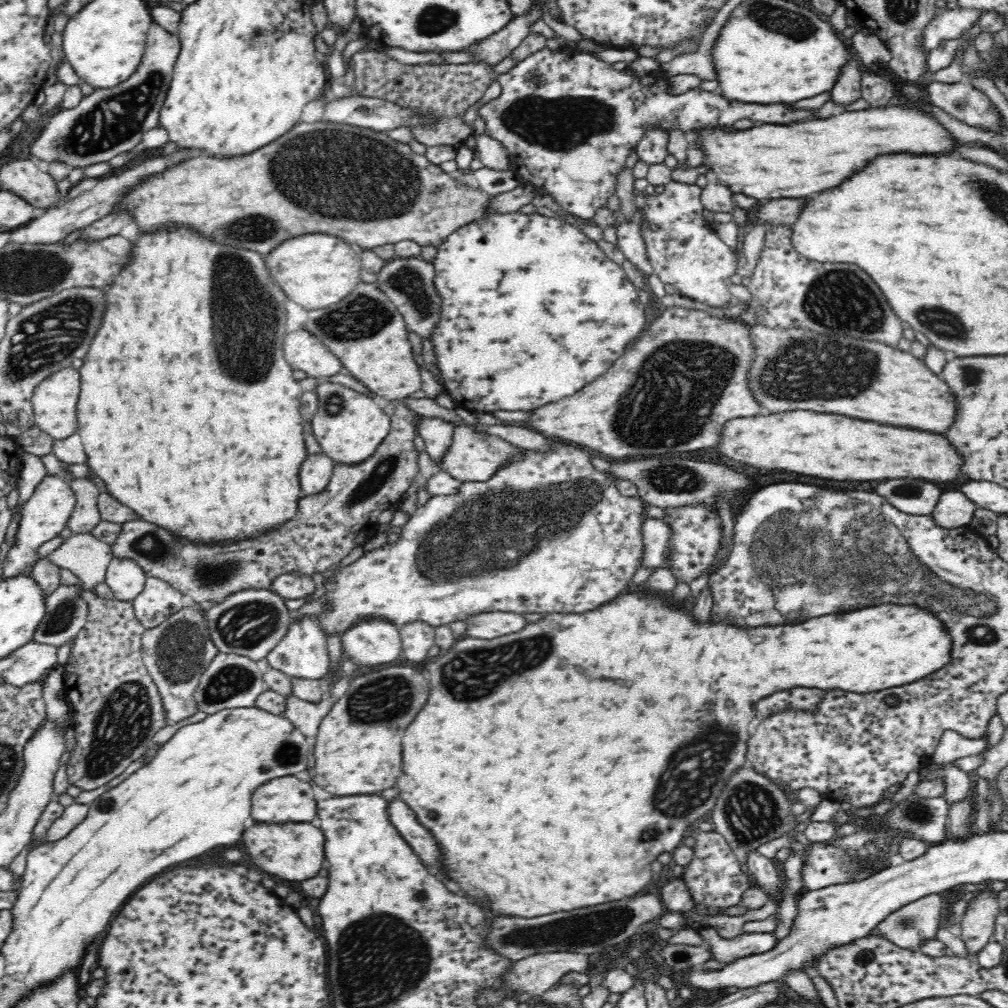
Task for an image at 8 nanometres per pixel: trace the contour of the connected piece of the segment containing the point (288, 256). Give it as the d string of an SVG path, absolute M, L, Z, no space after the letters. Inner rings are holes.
M308 234L282 242L266 256L266 266L286 296L306 310L320 310L338 304L361 283L360 256L336 236Z

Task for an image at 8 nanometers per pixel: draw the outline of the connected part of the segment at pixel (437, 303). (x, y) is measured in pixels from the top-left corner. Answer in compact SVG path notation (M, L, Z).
M395 258L382 267L376 282L380 290L397 306L398 312L406 321L408 330L430 341L442 316L442 299L436 290L434 277L435 266L432 263L416 258Z

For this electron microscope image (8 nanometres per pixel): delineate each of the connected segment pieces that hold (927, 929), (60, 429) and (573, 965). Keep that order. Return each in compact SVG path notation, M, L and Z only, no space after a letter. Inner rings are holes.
M941 894L923 896L889 914L875 932L900 948L919 951L921 943L934 939L940 928L944 899Z
M78 366L60 369L43 380L32 393L30 402L33 408L35 426L46 432L54 440L64 440L78 432L77 428L77 402L80 392L80 374Z
M546 952L516 961L506 976L505 990L509 994L528 992L537 997L558 984L569 973L584 973L592 968L589 956L574 952Z

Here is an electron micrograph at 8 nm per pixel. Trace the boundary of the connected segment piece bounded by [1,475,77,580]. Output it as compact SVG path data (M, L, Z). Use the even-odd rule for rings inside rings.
M47 475L38 486L32 497L24 503L19 515L16 541L12 543L5 558L4 573L1 578L12 578L22 574L30 574L33 566L40 560L38 549L44 544L60 536L68 526L72 511L76 508L76 496L68 482Z

